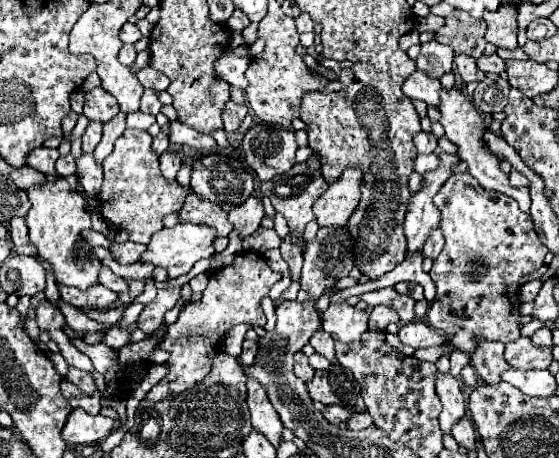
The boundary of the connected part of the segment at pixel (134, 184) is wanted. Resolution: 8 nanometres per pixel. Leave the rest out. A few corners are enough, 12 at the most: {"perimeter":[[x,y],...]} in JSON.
{"perimeter":[[148,130],[102,162],[102,218],[146,244],[192,192],[166,180]]}

